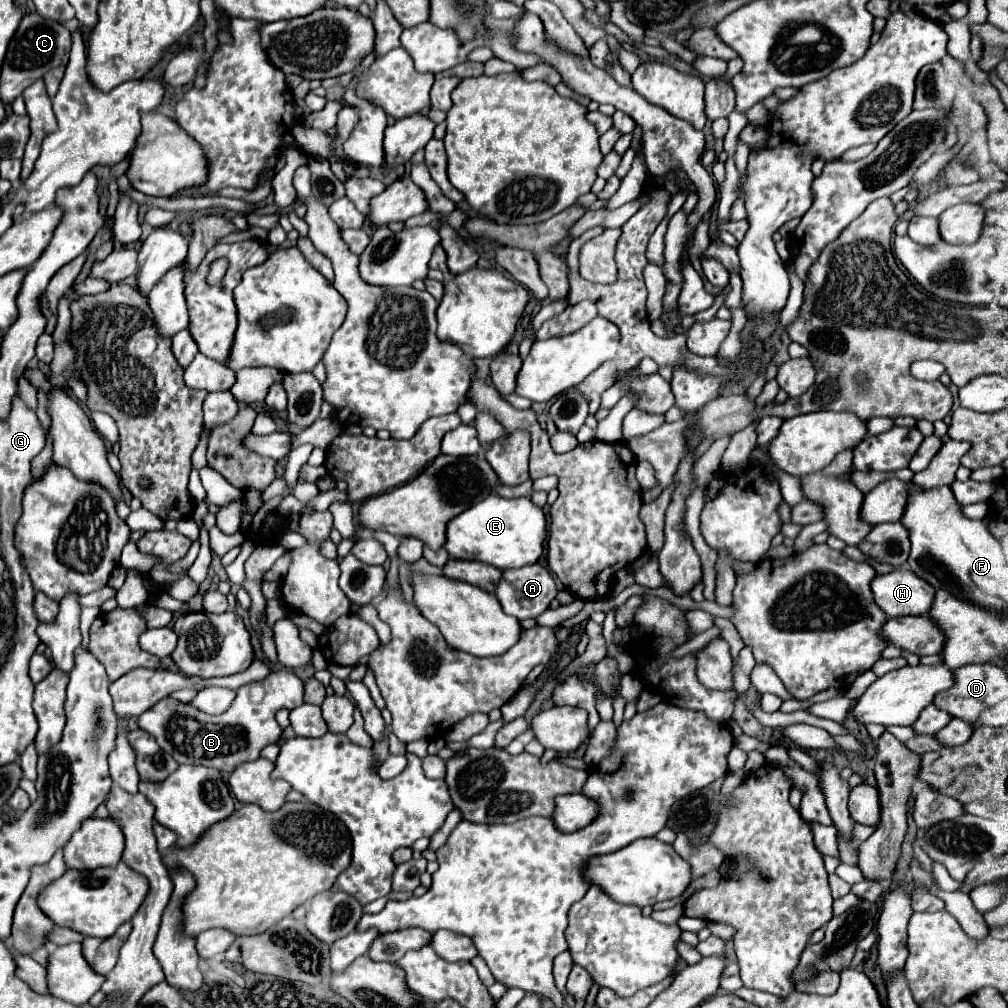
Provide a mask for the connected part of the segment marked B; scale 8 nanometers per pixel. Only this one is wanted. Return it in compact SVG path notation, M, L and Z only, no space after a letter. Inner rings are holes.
M291 669L273 671L265 681L243 685L237 691L233 705L221 715L205 715L195 707L177 703L175 699L161 699L157 705L139 715L139 727L153 735L163 751L169 751L177 763L205 765L219 771L233 771L237 763L253 761L261 749L281 739L281 727L275 719L279 709L295 709L303 703L303 681ZM193 719L197 723L183 723Z

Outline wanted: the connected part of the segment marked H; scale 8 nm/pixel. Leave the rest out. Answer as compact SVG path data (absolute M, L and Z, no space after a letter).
M907 567L877 575L871 583L871 589L877 605L889 617L927 615L935 597L935 589Z

